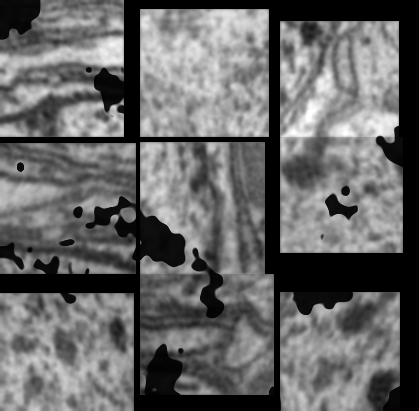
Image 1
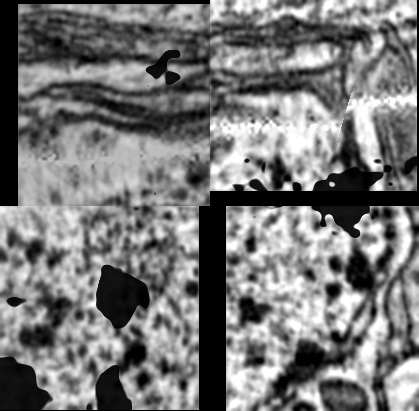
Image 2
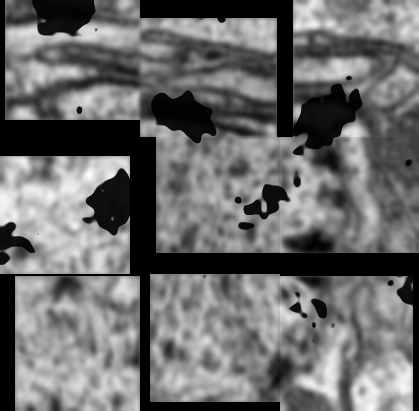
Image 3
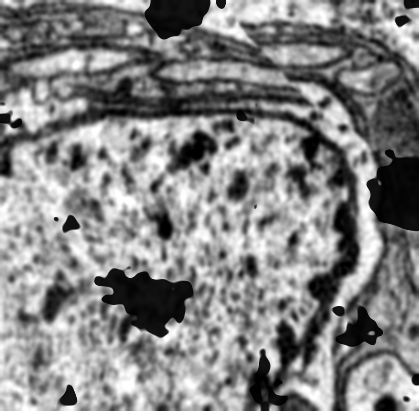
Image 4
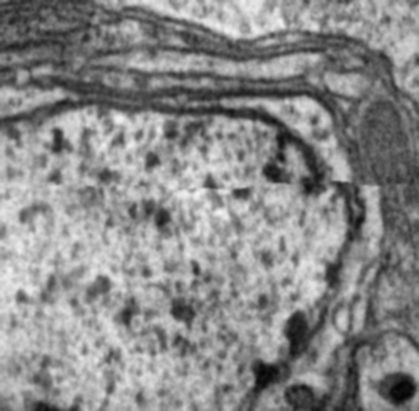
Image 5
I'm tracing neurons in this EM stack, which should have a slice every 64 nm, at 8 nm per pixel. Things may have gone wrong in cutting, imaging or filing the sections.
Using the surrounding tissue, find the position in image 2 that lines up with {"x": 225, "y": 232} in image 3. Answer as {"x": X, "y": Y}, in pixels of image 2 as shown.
{"x": 238, "y": 275}

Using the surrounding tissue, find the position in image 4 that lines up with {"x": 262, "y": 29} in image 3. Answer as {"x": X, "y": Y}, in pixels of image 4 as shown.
{"x": 247, "y": 1}

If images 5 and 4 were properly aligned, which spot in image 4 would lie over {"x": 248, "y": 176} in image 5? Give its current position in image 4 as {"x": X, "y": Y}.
{"x": 275, "y": 174}

